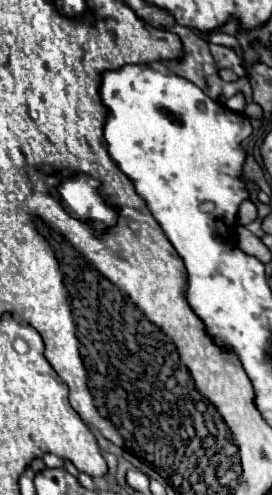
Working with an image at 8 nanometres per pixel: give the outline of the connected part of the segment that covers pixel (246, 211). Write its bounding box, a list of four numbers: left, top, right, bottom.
[238,201,256,225]

